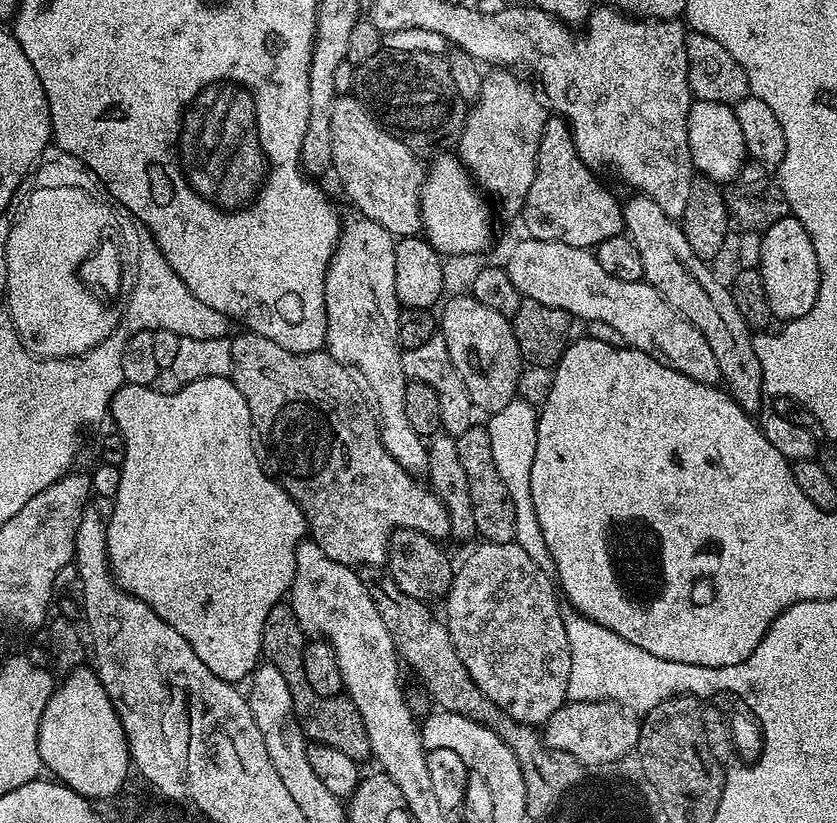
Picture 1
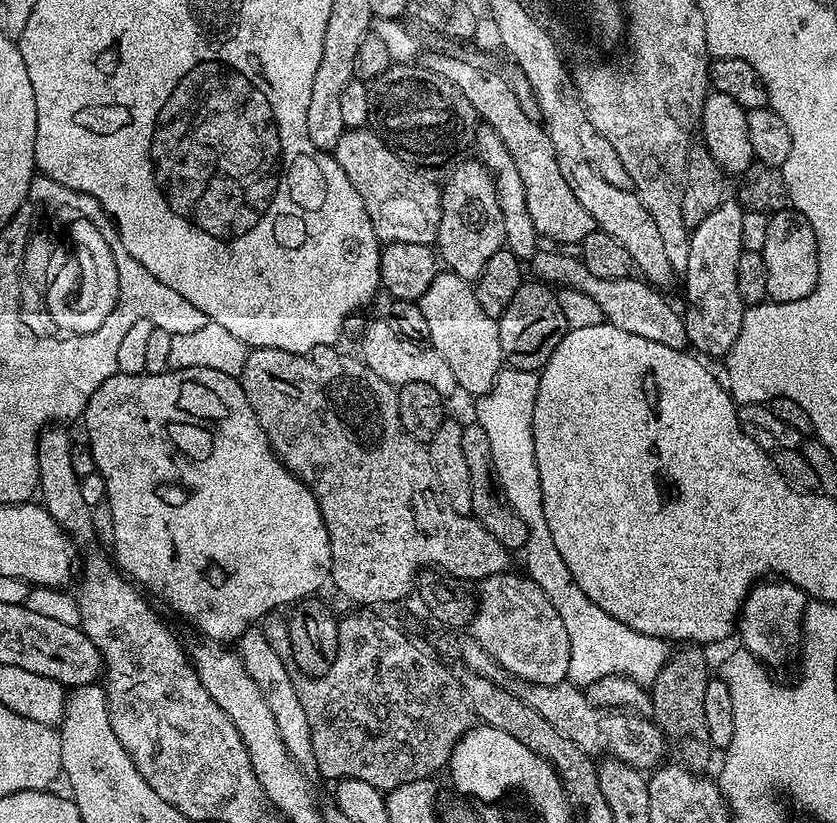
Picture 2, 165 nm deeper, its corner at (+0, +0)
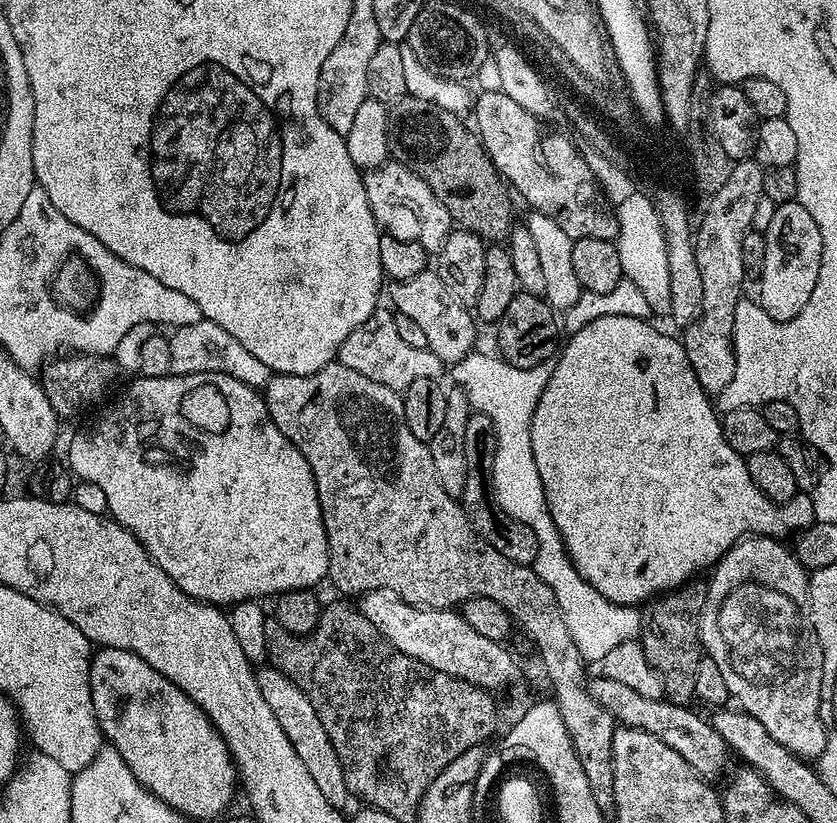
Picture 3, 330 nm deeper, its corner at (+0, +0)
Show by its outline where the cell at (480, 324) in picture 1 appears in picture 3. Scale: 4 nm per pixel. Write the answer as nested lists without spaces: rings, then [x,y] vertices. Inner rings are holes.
[[[426,270],[422,274],[414,274],[414,278],[395,281],[392,287],[391,307],[396,312],[406,314],[418,327],[426,333],[428,349],[445,365],[455,366],[464,360],[469,352],[477,347],[476,324],[469,305],[463,304],[450,290],[446,290],[446,282],[434,270]],[[469,312],[469,313],[468,313]],[[473,320],[473,321],[472,321]],[[476,323],[476,324],[475,324]]]

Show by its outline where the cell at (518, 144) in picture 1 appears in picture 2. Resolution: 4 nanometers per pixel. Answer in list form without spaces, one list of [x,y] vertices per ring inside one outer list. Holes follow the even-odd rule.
[[[464,158],[451,169],[448,181],[442,184],[440,194],[440,225],[436,235],[435,247],[438,249],[439,259],[447,271],[458,274],[458,278],[469,282],[475,282],[482,274],[482,266],[496,253],[499,248],[505,247],[504,226],[502,210],[498,204],[496,184],[492,181],[492,175],[479,159]]]

